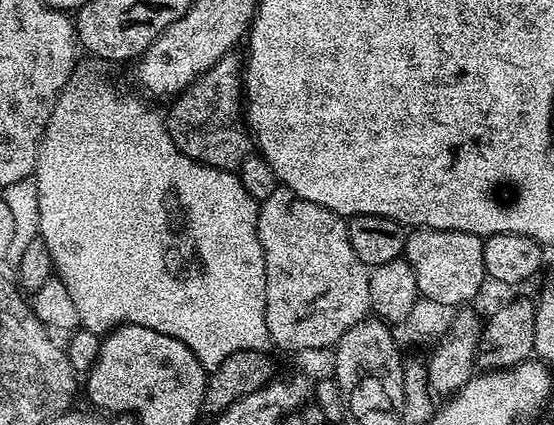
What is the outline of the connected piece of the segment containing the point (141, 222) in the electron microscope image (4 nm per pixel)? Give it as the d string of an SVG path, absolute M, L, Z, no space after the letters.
M74 71L55 102L55 110L41 135L35 173L39 190L39 234L50 251L56 279L67 286L67 294L71 294L71 302L75 302L75 310L79 310L81 328L98 334L108 334L120 324L138 324L159 330L159 334L167 334L189 347L206 370L217 368L223 358L239 350L262 351L270 339L265 317L265 259L257 233L258 201L247 194L236 171L213 168L184 156L169 136L162 113L148 108L137 96L116 92L103 77L81 71Z

